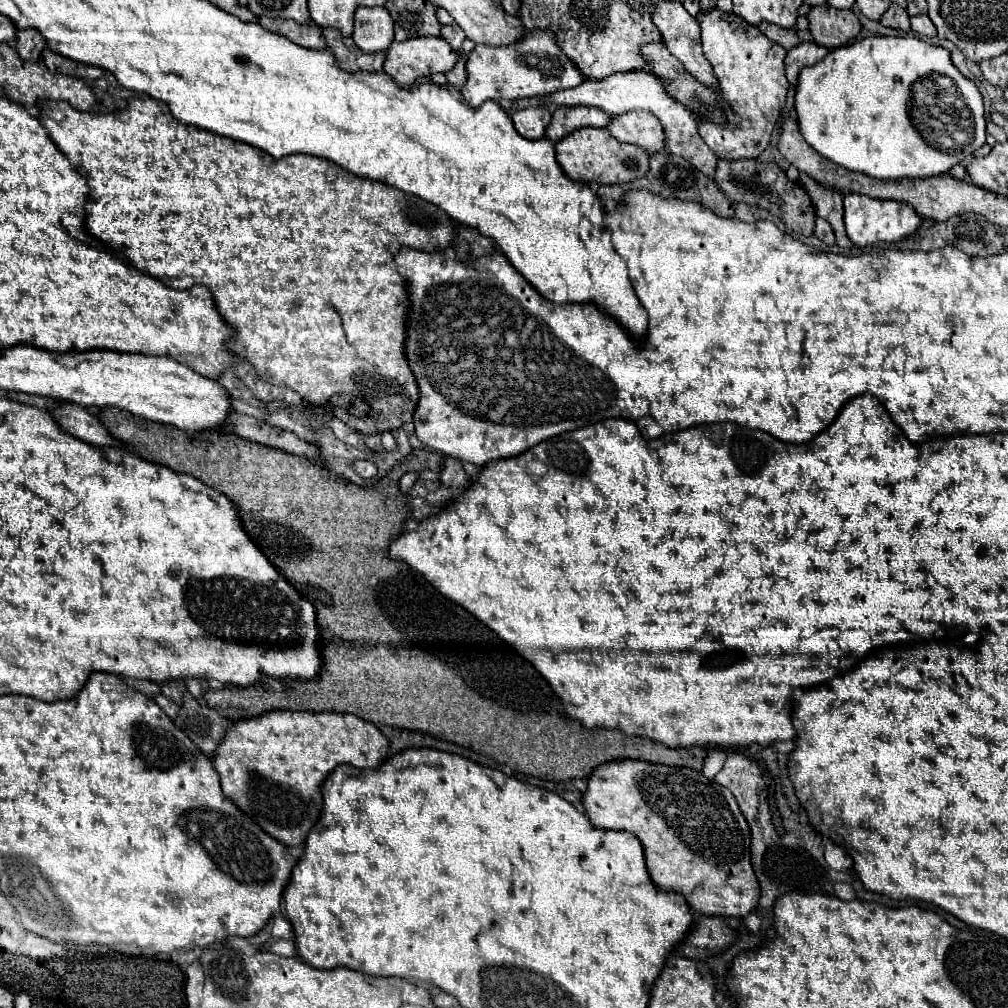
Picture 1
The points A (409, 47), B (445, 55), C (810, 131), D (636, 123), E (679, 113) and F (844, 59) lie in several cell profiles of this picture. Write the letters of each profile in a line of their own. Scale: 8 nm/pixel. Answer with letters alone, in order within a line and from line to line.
A B
C F
D
E

